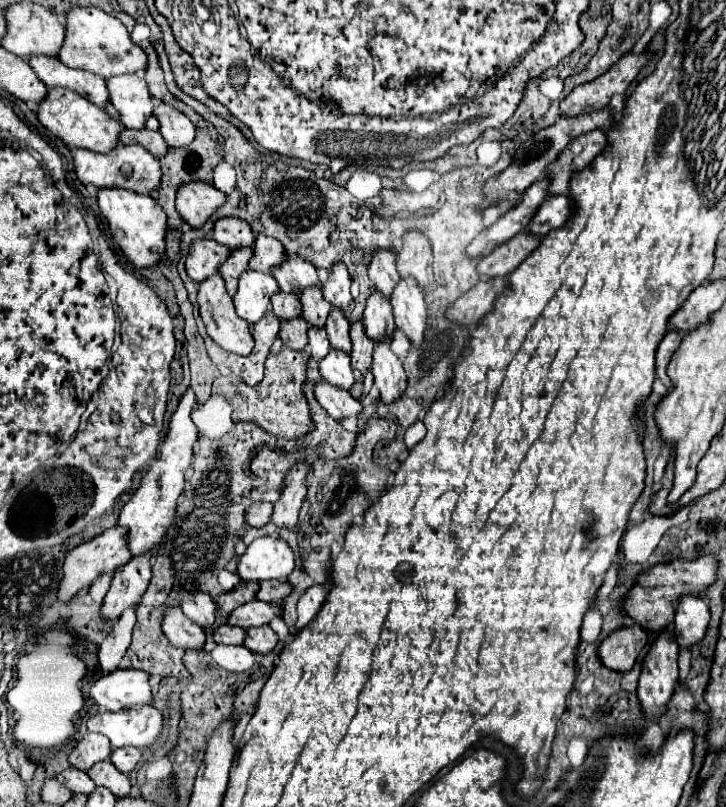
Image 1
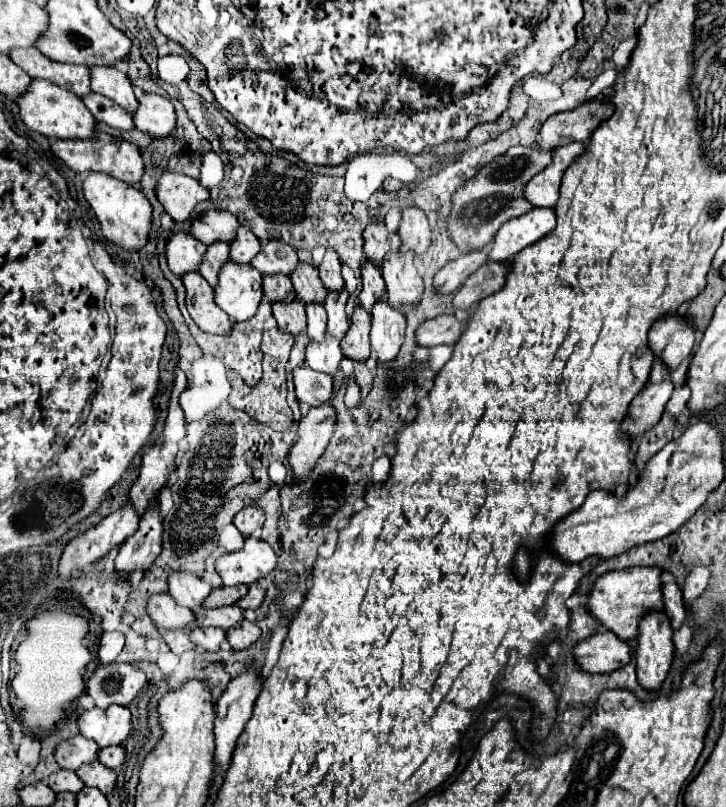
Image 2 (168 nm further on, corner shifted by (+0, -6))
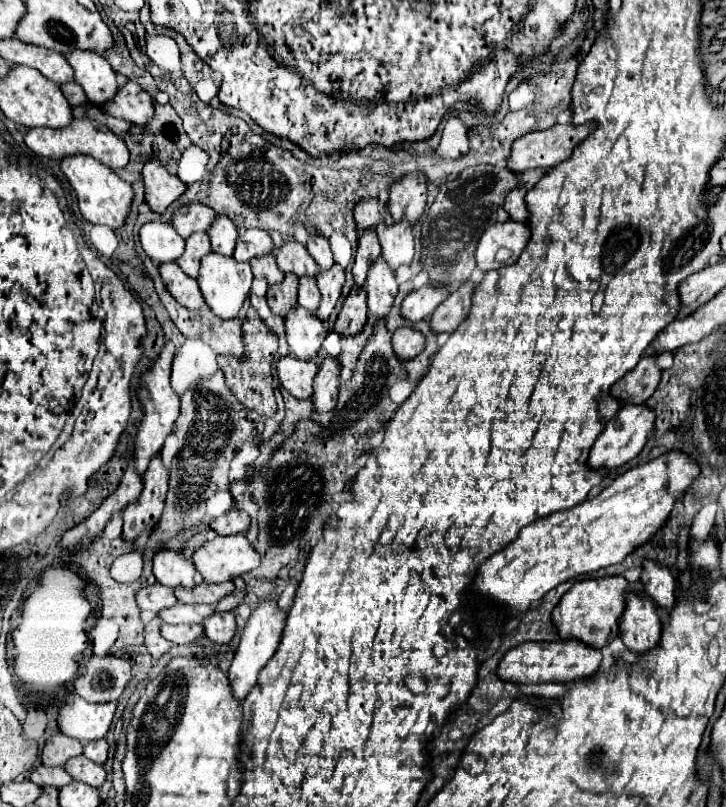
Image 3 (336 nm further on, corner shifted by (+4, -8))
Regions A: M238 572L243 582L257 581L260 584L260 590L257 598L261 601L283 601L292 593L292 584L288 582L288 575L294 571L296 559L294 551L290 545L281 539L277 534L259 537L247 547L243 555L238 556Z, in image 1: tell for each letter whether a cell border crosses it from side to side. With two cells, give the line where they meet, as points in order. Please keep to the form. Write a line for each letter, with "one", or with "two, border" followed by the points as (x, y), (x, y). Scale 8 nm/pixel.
A: two, border (287, 580), (265, 579), (259, 582)

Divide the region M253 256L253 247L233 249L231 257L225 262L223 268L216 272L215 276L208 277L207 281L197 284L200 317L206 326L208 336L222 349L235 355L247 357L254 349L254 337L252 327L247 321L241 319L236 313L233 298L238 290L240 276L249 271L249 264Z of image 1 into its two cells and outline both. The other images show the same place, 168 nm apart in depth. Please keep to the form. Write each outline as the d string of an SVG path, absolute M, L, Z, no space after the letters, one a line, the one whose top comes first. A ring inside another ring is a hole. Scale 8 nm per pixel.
M253 247L233 249L231 257L220 268L219 275L223 277L228 294L234 298L238 290L240 276L249 271L249 264L253 256Z
M219 272L215 276L208 277L207 281L197 284L198 286L198 302L200 308L200 317L206 326L208 336L222 349L227 350L235 355L247 357L254 349L254 337L252 336L252 327L247 321L241 319L236 313L233 297L226 290L225 281Z

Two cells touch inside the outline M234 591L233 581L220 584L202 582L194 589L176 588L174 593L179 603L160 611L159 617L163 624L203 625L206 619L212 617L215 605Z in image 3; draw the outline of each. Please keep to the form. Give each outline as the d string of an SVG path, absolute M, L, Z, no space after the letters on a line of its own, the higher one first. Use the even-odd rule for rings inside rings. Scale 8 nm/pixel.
M227 581L220 584L202 582L194 589L176 588L174 593L182 604L210 604L215 606L222 598L231 595L234 591L234 582Z
M177 603L169 609L160 611L159 617L163 624L197 624L203 625L206 619L212 617L215 606L210 604Z

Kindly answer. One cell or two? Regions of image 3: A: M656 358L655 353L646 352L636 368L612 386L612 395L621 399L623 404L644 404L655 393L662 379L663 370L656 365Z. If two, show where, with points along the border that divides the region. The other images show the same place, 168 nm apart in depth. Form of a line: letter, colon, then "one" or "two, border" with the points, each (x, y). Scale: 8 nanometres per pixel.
A: one

